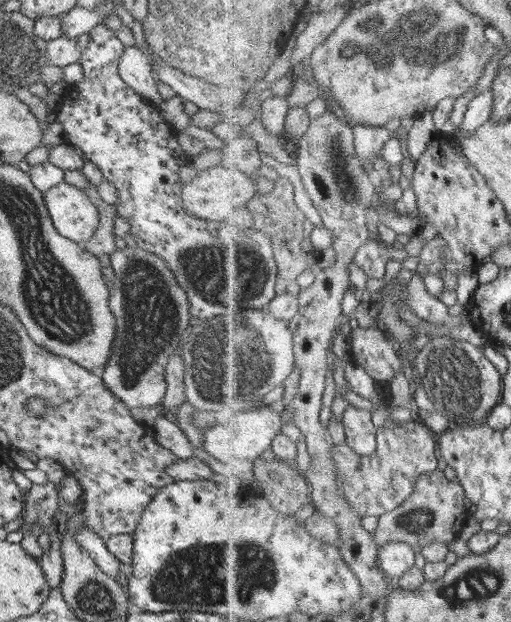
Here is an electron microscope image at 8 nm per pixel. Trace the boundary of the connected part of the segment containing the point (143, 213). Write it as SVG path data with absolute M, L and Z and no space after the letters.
M102 24L74 40L79 49L77 63L82 67L83 76L80 82L72 84L74 97L64 97L55 119L62 126L62 135L66 136L68 143L77 147L84 161L93 163L102 178L116 188L118 200L113 204L115 214L128 222L129 233L136 245L165 259L166 267L185 291L192 320L226 315L228 311L240 313L240 309L264 310L277 297L278 267L270 237L263 231L246 229L240 235L240 245L218 245L216 223L204 221L183 210L181 191L184 181L178 178L178 170L189 164L191 158L178 146L176 133L163 120L160 112L150 107L120 79L117 65L124 48L120 40Z

